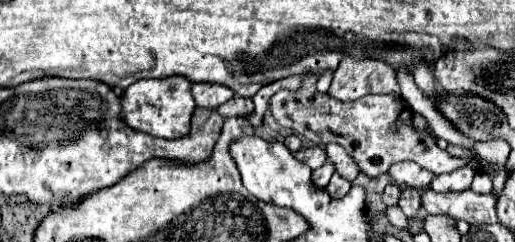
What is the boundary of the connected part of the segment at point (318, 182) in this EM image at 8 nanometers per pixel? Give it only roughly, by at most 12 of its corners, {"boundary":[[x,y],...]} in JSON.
{"boundary":[[333,164],[313,170],[313,188],[327,188]]}

